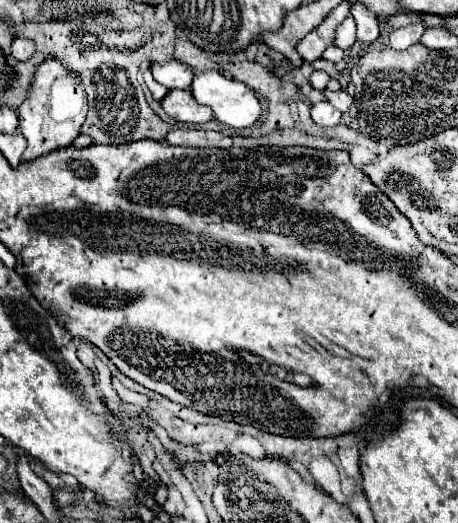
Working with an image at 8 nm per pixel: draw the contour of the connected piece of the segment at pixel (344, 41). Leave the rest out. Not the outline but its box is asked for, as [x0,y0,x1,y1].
[333,17,357,49]

